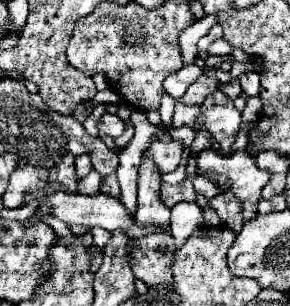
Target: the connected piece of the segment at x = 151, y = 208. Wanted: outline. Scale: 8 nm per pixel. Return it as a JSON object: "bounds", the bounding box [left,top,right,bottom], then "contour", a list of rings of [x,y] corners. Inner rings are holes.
{"bounds":[135,157,171,225],"contour":[[[143,157],[141,167],[139,167],[139,201],[137,201],[137,211],[135,219],[143,225],[169,225],[169,215],[171,209],[163,205],[159,193],[161,193],[161,171],[157,169],[155,161],[151,157]]]}

